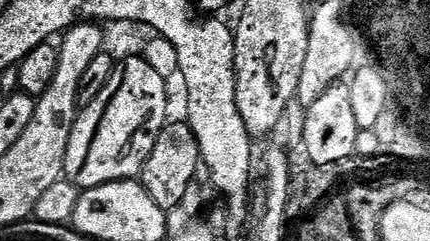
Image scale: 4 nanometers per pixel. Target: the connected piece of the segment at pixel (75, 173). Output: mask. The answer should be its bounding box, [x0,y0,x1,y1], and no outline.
[63,57,169,191]

